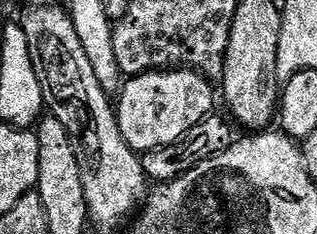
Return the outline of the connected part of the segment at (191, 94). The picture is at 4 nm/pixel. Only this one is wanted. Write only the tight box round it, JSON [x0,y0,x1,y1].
[115,69,214,153]

